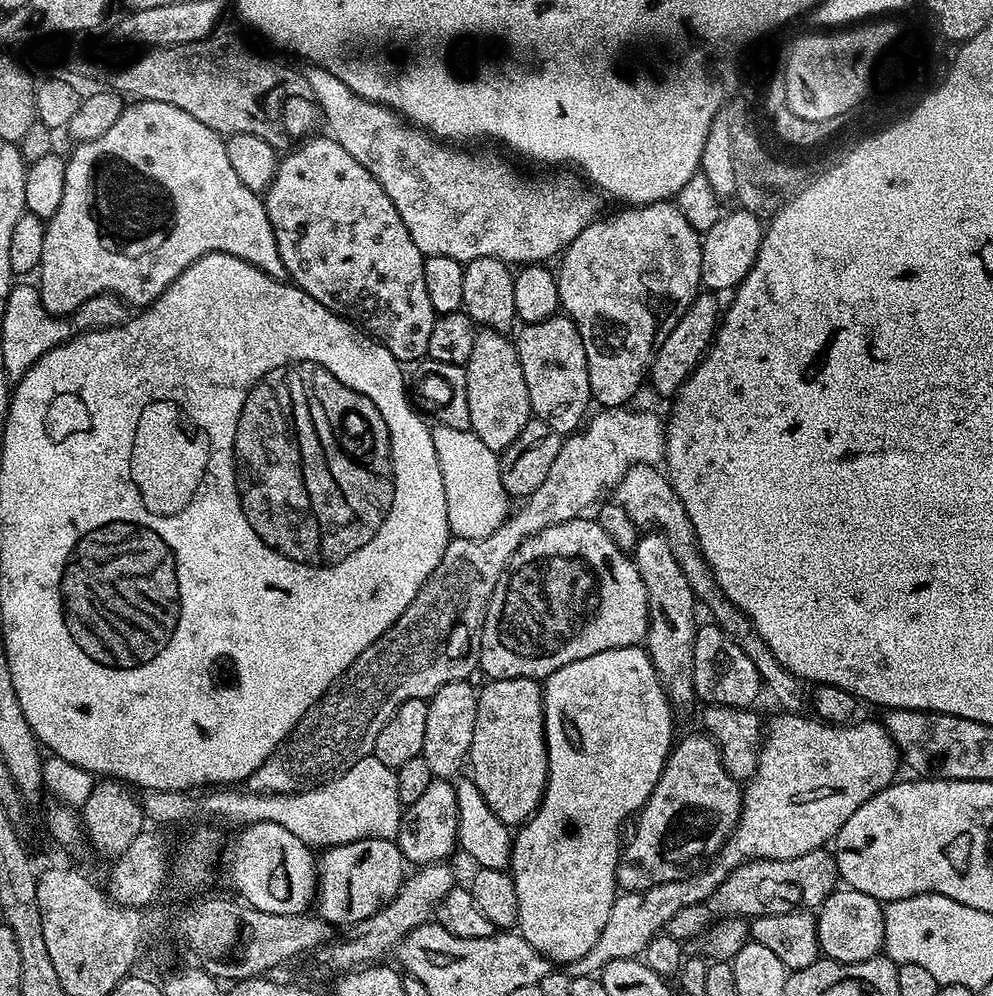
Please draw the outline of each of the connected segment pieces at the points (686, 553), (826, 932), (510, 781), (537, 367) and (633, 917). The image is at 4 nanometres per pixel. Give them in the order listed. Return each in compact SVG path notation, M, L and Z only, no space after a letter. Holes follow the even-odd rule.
M638 464L628 469L621 477L620 483L615 485L615 503L622 505L626 514L637 526L651 526L653 529L664 533L664 537L670 542L674 558L678 566L682 566L682 574L686 574L686 582L690 582L690 590L696 595L697 601L704 604L712 611L711 619L724 633L732 639L736 645L754 662L754 670L758 670L763 687L772 691L772 696L784 710L800 710L806 704L806 692L803 692L801 681L795 674L786 670L778 658L766 646L766 642L754 630L748 616L744 616L724 597L724 591L718 586L718 582L712 573L712 567L706 562L706 558L700 549L700 543L696 537L694 526L686 514L684 504L678 498L678 494L672 489L672 481L667 479L665 473L659 467L650 464ZM660 471L660 472L659 472ZM648 524L648 525L644 525Z
M845 887L828 896L818 912L817 928L819 930L820 951L827 959L869 960L871 956L881 955L884 946L885 905L870 894Z
M528 676L488 680L485 685L484 689L479 689L476 697L470 778L478 786L486 807L503 824L520 826L532 819L532 813L540 807L544 788L548 785L548 745L544 742L544 690L540 680L531 680Z
M566 314L547 316L533 324L524 324L524 341L519 341L520 361L524 364L524 377L526 378L526 390L530 394L530 402L535 419L547 420L548 425L555 428L561 434L571 433L579 429L582 424L580 415L590 404L592 387L590 386L590 374L588 373L588 362L586 350L582 346L582 334L578 326L572 323Z
M700 870L693 871L684 877L668 880L644 892L621 893L611 908L610 917L600 935L598 942L590 953L582 959L576 959L564 966L564 971L573 980L584 977L597 977L606 962L618 958L639 957L656 935L668 924L669 920L682 908L701 905L706 902L703 896L696 896L696 880L700 880Z

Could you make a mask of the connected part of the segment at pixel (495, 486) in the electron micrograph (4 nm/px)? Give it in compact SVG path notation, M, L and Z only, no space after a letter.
M440 424L432 428L432 437L434 438L434 450L438 454L438 466L442 470L442 482L446 490L446 510L448 511L448 530L453 537L461 536L462 538L486 538L490 534L494 534L494 530L498 530L498 526L502 526L504 521L510 515L510 497L507 490L502 486L502 478L500 477L500 457L497 453L490 450L490 446L486 446L486 442L482 442L482 438L478 438L478 434L474 434L470 430L454 430L450 426Z

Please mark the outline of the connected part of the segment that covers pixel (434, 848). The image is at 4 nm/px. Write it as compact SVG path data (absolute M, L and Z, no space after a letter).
M433 779L432 785L418 798L418 802L407 805L402 816L402 827L398 837L400 852L405 861L413 865L438 864L447 861L448 855L458 848L460 831L460 806L456 789L447 779Z

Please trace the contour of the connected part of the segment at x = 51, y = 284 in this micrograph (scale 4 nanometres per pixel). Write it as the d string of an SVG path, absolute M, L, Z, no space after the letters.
M137 99L136 104L129 103L124 113L102 134L102 138L94 138L79 143L73 150L72 156L67 157L66 166L66 190L63 191L62 206L58 208L46 224L46 246L42 246L42 262L38 269L38 289L41 302L46 311L53 316L68 318L77 312L82 304L101 296L103 292L110 292L120 297L125 305L140 304L147 306L158 299L168 287L181 276L195 261L208 256L211 252L225 252L231 256L237 256L248 260L264 272L271 272L273 276L280 278L285 275L284 263L278 250L276 235L272 229L272 223L268 217L268 211L264 208L264 201L257 193L252 192L246 186L242 186L242 178L234 174L234 166L230 166L230 157L226 154L226 140L223 135L210 126L202 126L198 118L190 118L186 110L178 110L178 106L170 106L166 102L154 102L153 100Z

